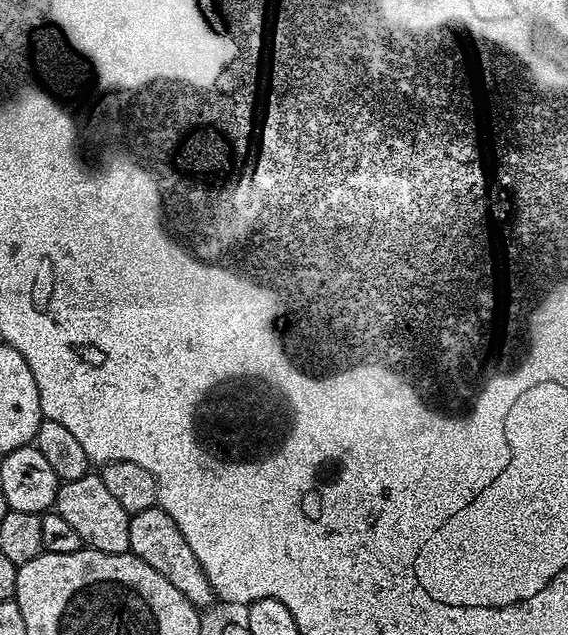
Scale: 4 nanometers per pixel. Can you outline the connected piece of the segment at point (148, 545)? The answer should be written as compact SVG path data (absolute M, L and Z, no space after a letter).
M156 505L148 508L147 511L130 516L129 552L143 559L147 567L155 567L155 571L159 571L159 575L163 575L167 583L183 591L183 595L187 595L187 599L192 605L196 605L198 610L205 611L205 608L215 601L213 588L209 585L199 559L195 559L195 551L187 547L187 539L183 539L183 531L175 527L175 519L171 519L171 515L167 515L160 506Z

